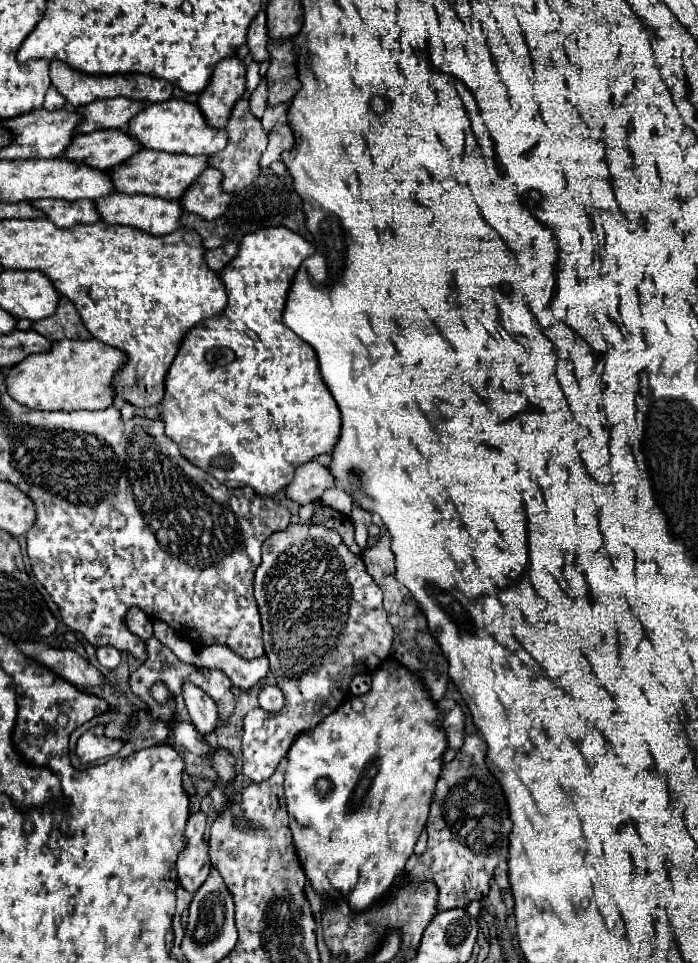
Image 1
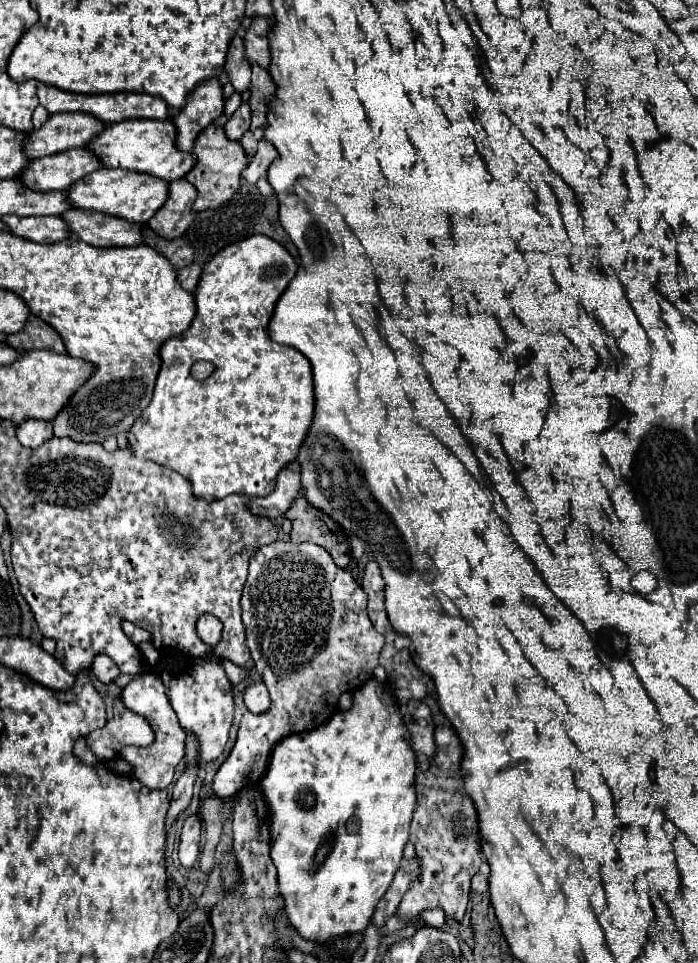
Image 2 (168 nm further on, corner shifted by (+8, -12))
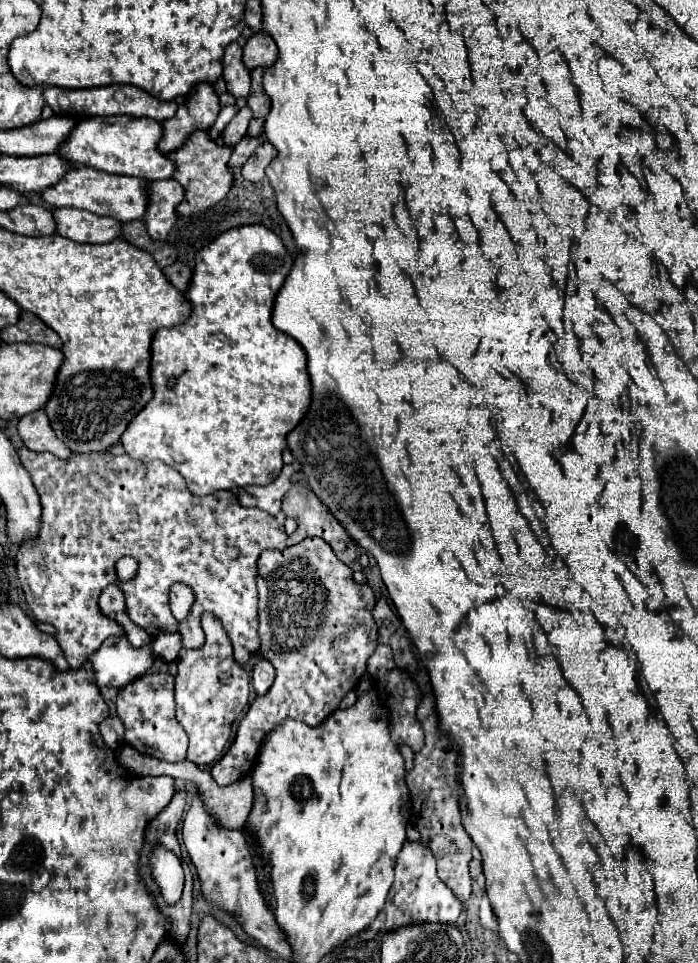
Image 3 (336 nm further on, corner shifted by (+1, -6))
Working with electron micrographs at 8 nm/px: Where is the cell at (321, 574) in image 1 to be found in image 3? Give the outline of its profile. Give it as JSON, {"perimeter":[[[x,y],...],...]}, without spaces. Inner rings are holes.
{"perimeter":[[[306,538],[286,550],[264,550],[258,560],[258,616],[260,616],[260,650],[266,660],[276,668],[276,680],[264,696],[256,696],[250,710],[242,718],[234,744],[212,766],[212,778],[218,786],[228,786],[252,772],[258,748],[272,726],[286,718],[302,720],[310,726],[322,724],[340,704],[340,700],[354,688],[360,676],[366,672],[366,660],[378,646],[378,626],[372,618],[376,596],[370,586],[356,584],[352,570],[336,558],[330,546],[322,538]]]}

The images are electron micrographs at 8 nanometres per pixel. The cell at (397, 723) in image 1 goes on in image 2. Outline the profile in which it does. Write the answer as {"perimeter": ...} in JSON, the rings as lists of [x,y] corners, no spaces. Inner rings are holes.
{"perimeter":[[[375,676],[369,678],[367,684],[363,684],[359,690],[353,692],[353,706],[349,710],[345,710],[345,712],[339,710],[335,716],[331,716],[331,720],[327,720],[319,728],[305,732],[305,734],[291,734],[287,740],[281,740],[273,748],[271,766],[265,774],[265,778],[261,780],[263,794],[267,796],[267,804],[271,808],[271,858],[279,872],[279,890],[285,898],[285,910],[287,910],[289,922],[299,930],[299,934],[305,940],[325,942],[325,940],[341,936],[341,934],[363,932],[367,928],[377,902],[387,892],[387,888],[399,868],[399,862],[403,858],[403,846],[409,842],[409,824],[411,824],[413,810],[417,804],[415,802],[417,800],[415,774],[417,774],[417,758],[415,758],[415,750],[409,740],[409,730],[403,722],[399,708],[397,708],[395,696],[391,696],[389,688],[383,686]]]}

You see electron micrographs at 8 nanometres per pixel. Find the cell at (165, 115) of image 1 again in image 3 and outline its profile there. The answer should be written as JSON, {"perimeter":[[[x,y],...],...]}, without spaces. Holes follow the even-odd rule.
{"perimeter":[[[88,118],[76,122],[70,136],[62,142],[56,154],[60,154],[72,166],[88,166],[108,174],[134,176],[142,180],[166,180],[174,174],[174,162],[166,158],[156,146],[162,136],[162,126],[148,118]]]}

